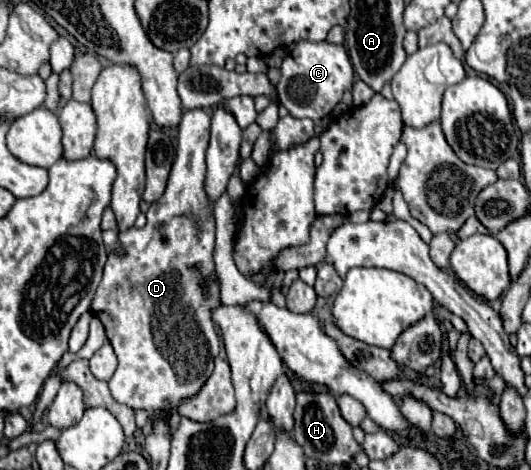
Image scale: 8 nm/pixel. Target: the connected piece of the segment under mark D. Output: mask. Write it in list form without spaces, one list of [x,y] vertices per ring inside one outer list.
[[[187,110],[179,124],[177,156],[169,174],[165,194],[147,210],[147,224],[137,230],[129,228],[119,232],[119,240],[127,250],[127,256],[109,254],[103,280],[93,298],[91,310],[103,322],[107,338],[115,348],[119,366],[109,380],[113,398],[131,408],[143,408],[147,412],[159,408],[175,408],[179,402],[199,394],[203,384],[213,372],[213,362],[219,354],[219,338],[211,320],[211,308],[219,304],[217,284],[209,286],[209,298],[205,298],[203,282],[215,274],[213,246],[215,246],[215,218],[209,198],[205,194],[205,152],[209,144],[211,116],[197,110]]]

